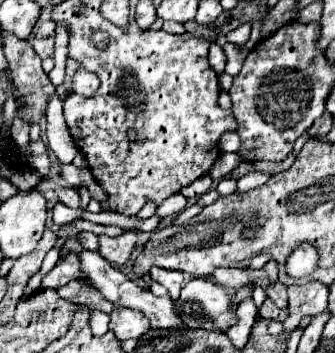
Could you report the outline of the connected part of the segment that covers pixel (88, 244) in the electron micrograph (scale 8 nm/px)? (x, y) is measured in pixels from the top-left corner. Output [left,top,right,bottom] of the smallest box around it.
[77,231,99,251]

